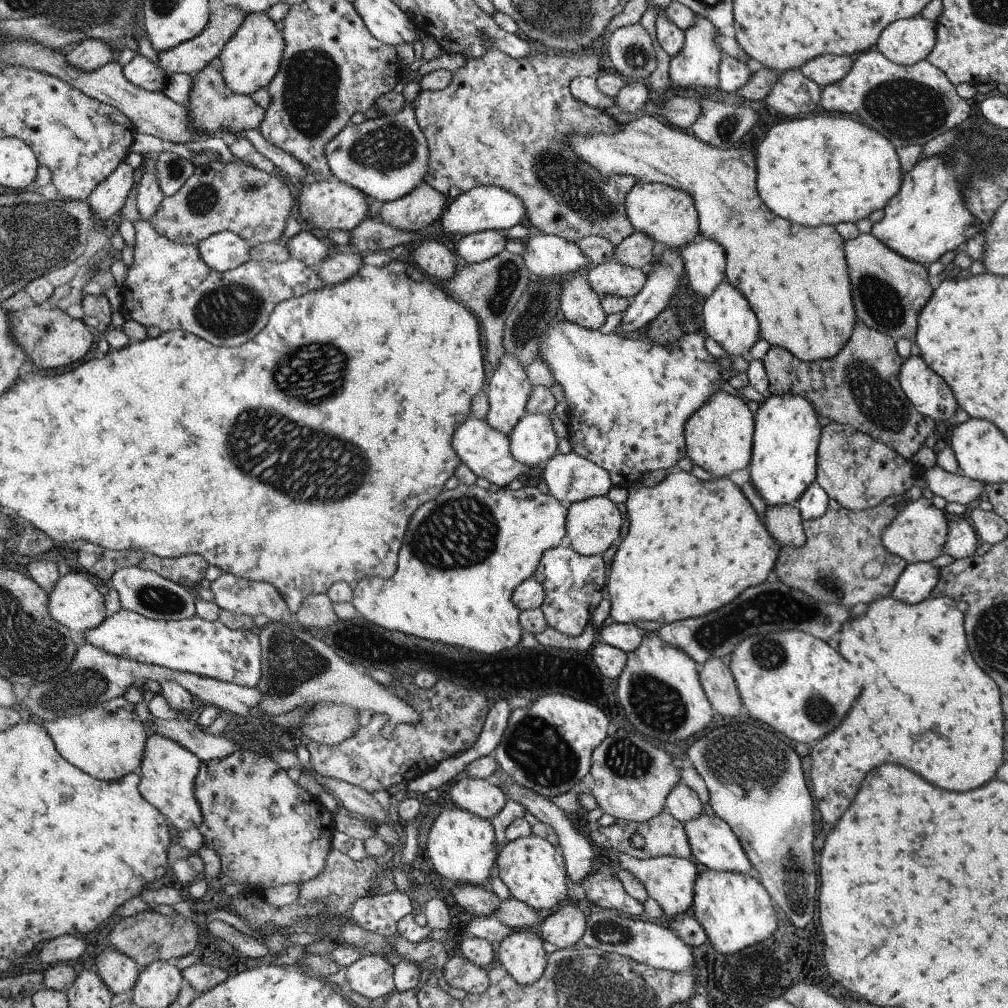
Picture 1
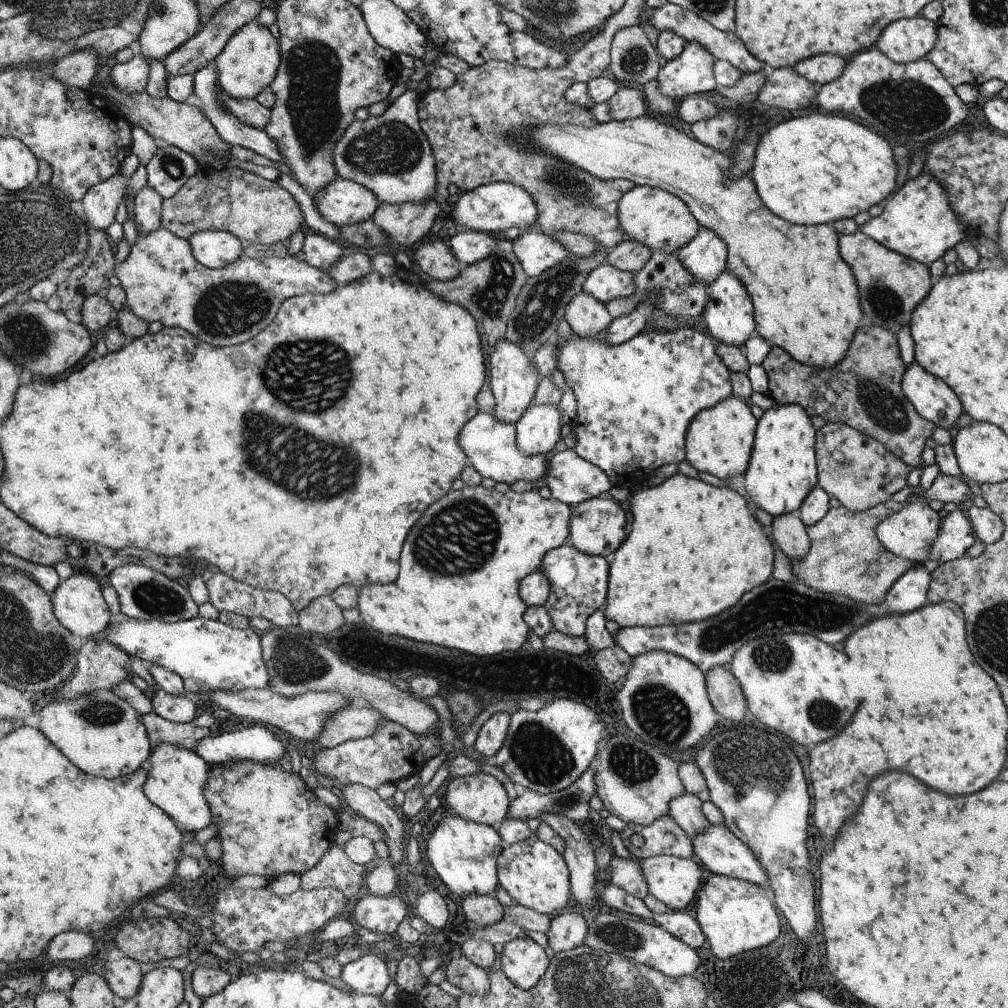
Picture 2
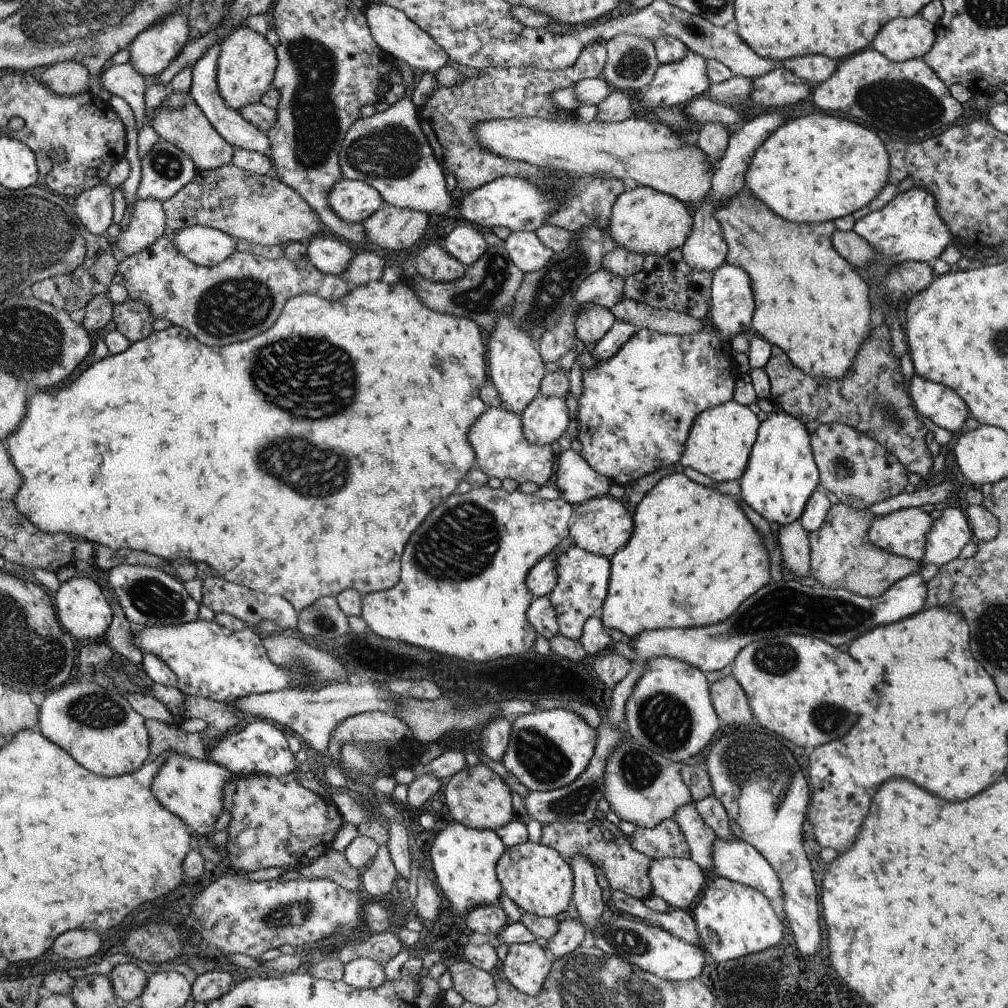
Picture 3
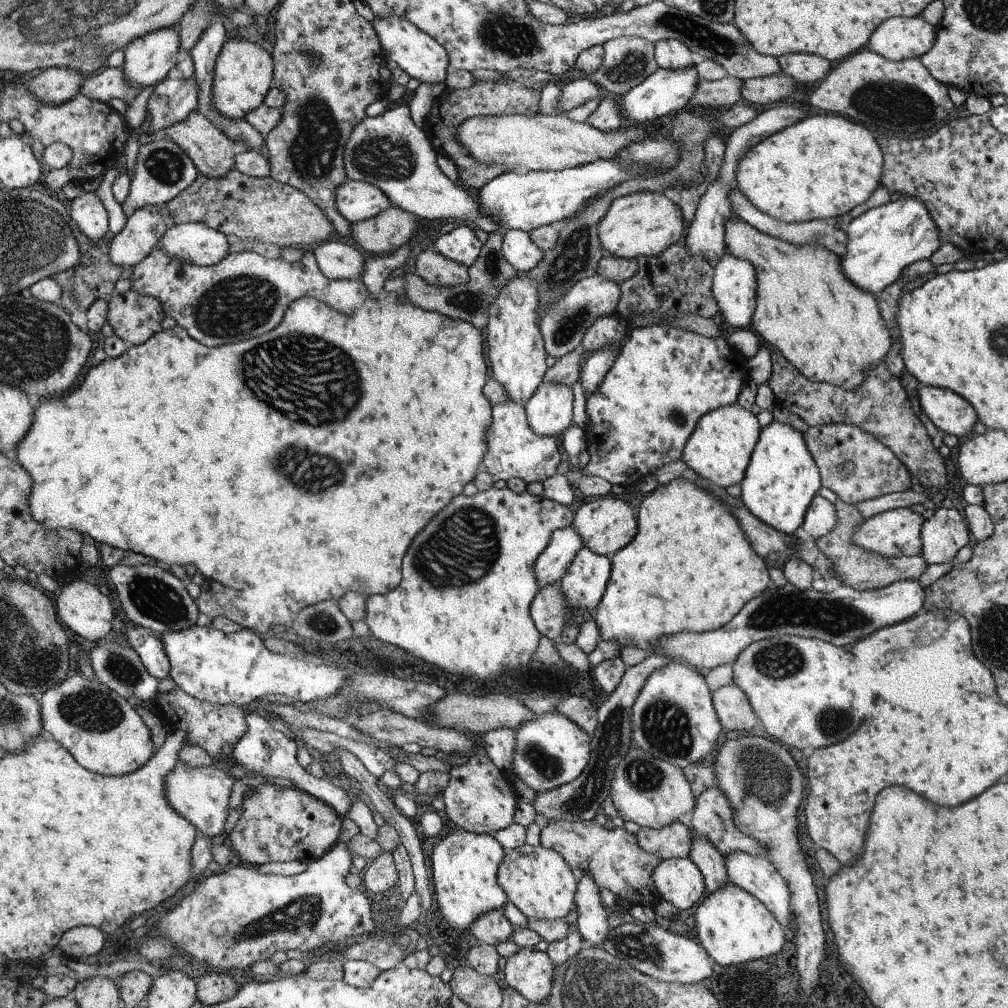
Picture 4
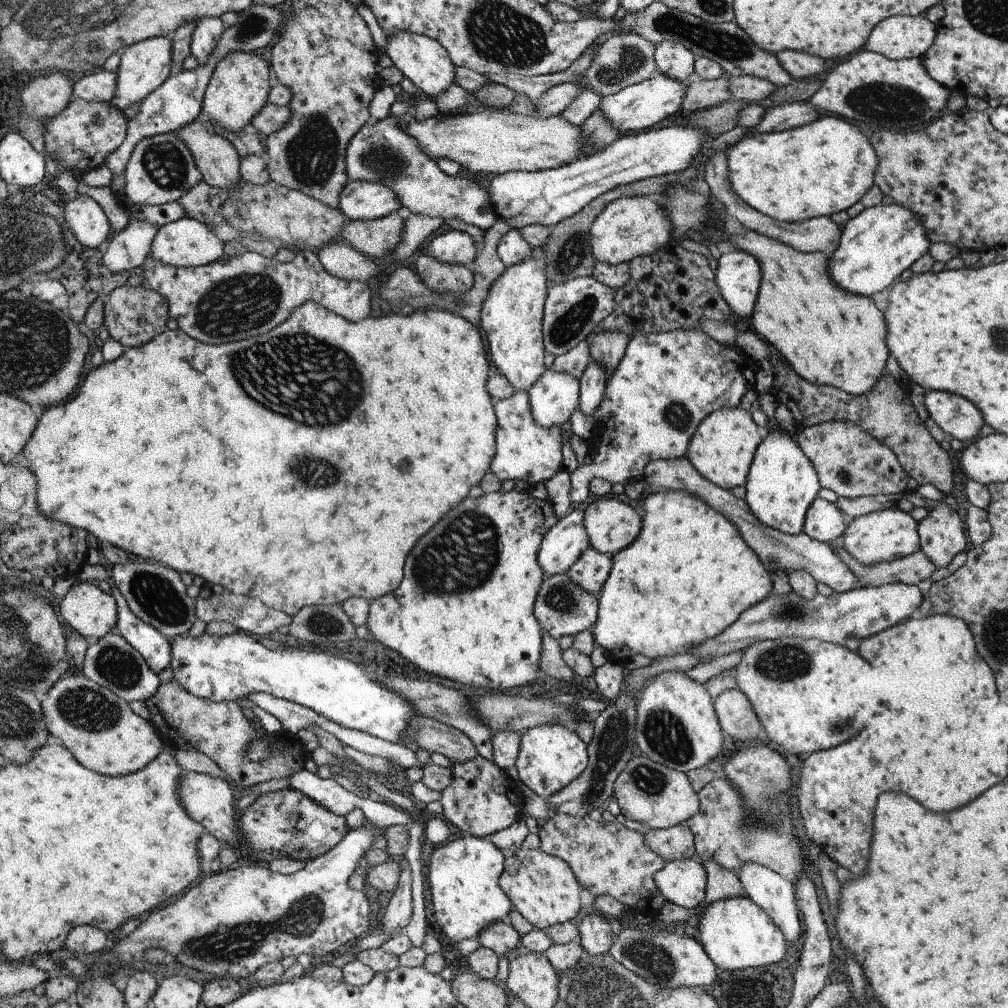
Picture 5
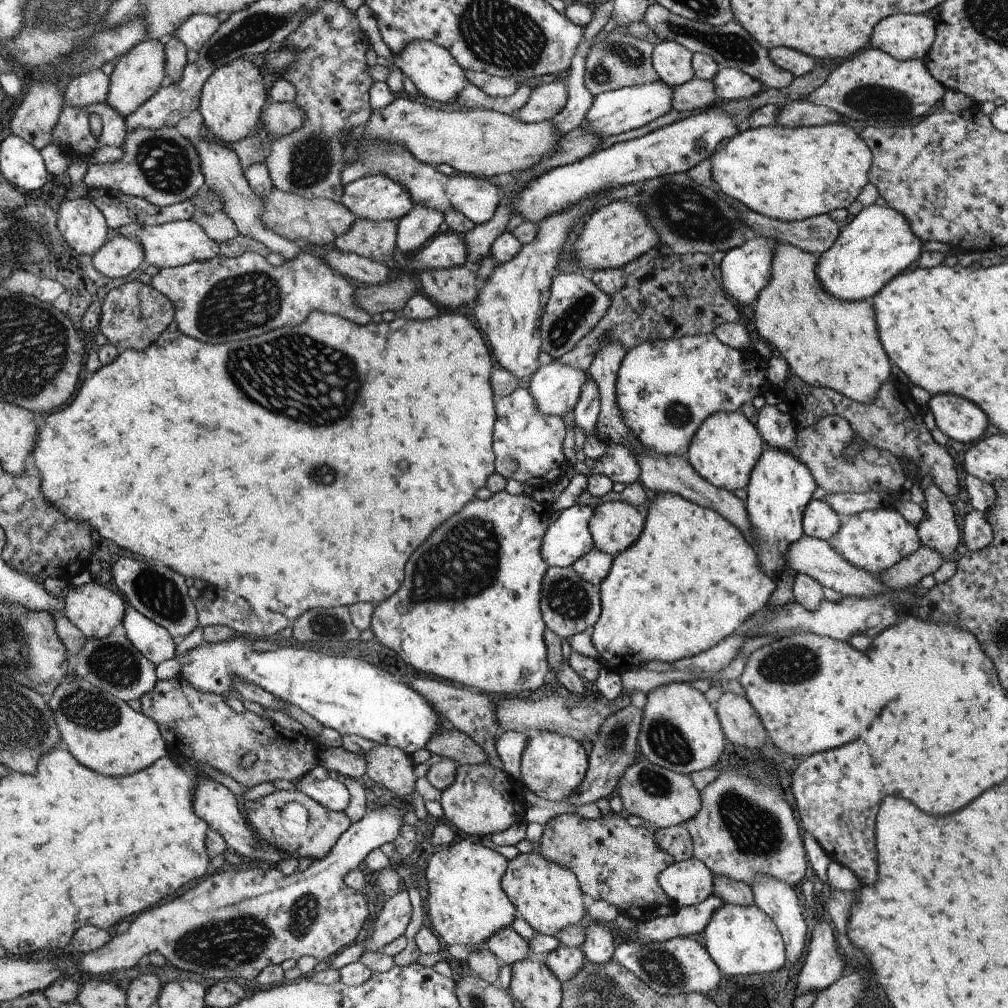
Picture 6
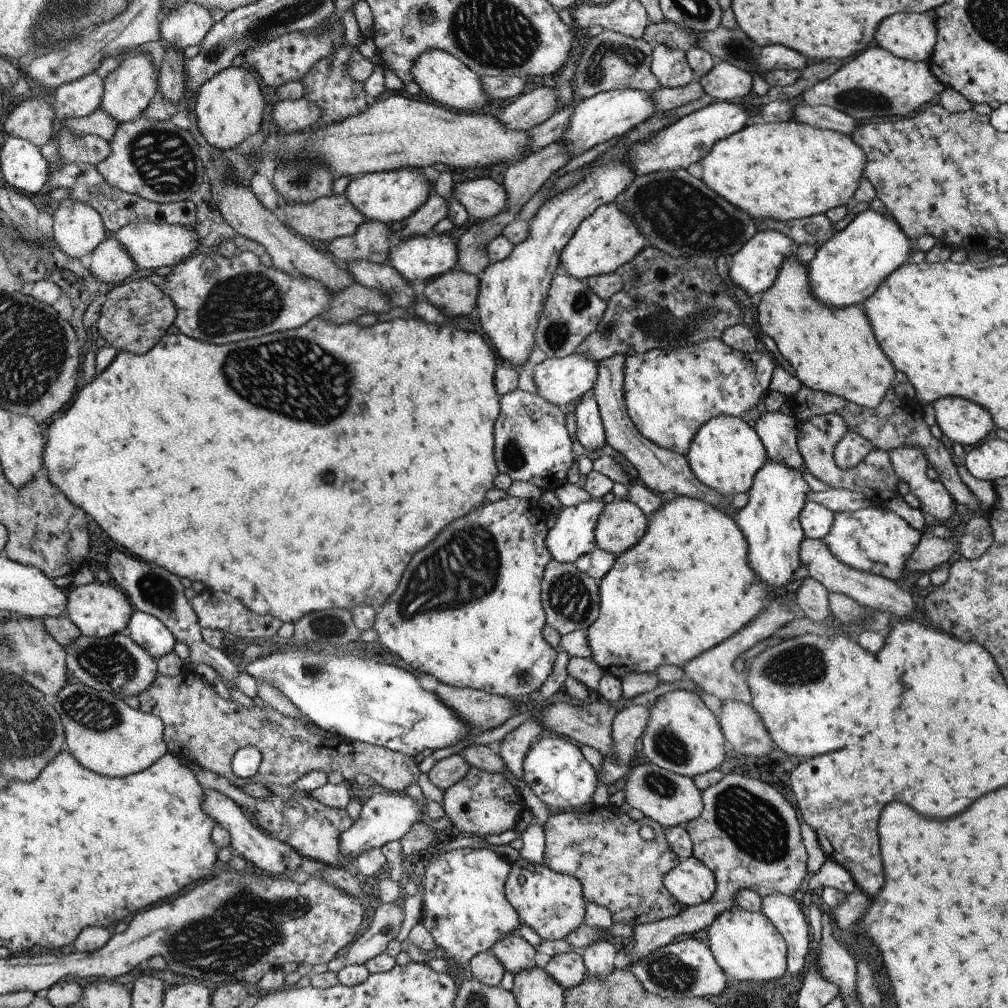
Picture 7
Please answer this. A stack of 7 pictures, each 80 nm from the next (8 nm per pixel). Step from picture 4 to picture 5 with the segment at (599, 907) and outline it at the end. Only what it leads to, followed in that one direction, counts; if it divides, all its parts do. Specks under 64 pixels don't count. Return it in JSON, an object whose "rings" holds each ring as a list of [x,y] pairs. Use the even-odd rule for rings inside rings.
{"rings":[[[600,912],[588,914],[578,926],[579,942],[588,956],[606,956],[612,948],[613,928],[604,917]]]}

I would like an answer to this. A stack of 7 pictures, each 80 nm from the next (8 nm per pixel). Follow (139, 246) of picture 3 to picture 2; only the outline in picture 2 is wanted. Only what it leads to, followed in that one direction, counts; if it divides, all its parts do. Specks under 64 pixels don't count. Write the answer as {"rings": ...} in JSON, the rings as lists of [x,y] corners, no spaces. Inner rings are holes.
{"rings":[[[142,188],[134,198],[138,236],[156,232],[163,223],[163,198],[152,188]]]}

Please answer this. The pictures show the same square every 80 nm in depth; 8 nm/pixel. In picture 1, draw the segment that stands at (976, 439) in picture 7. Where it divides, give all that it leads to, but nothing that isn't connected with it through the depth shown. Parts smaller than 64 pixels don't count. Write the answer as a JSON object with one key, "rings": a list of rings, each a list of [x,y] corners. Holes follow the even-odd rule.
{"rings":[[[915,352],[904,360],[899,382],[910,403],[926,418],[932,418],[940,429],[955,424],[959,407],[948,384]]]}

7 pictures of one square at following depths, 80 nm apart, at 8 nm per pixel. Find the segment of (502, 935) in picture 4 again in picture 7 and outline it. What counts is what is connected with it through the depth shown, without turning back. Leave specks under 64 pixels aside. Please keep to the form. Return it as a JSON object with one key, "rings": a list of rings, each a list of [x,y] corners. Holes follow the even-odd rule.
{"rings":[[[518,932],[504,935],[491,946],[490,951],[505,966],[505,970],[514,976],[518,971],[536,967],[534,962],[536,948]]]}

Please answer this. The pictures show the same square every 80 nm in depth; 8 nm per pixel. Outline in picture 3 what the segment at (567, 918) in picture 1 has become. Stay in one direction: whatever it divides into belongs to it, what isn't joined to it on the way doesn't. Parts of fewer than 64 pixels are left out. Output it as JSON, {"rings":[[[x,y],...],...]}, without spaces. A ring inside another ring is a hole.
{"rings":[[[568,918],[559,923],[556,936],[548,940],[549,954],[554,959],[562,958],[576,951],[584,940],[586,930],[577,918]]]}

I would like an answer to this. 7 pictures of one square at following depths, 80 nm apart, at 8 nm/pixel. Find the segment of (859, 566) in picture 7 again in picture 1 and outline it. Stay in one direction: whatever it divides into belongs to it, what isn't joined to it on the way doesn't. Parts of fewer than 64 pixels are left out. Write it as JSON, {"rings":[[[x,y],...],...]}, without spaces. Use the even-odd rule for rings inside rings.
{"rings":[[[922,496],[918,500],[903,505],[900,507],[896,518],[883,530],[881,539],[883,545],[893,554],[903,558],[907,564],[917,562],[931,562],[934,558],[943,554],[945,540],[949,533],[949,520],[946,519],[946,514],[942,509],[938,509],[932,500]]]}

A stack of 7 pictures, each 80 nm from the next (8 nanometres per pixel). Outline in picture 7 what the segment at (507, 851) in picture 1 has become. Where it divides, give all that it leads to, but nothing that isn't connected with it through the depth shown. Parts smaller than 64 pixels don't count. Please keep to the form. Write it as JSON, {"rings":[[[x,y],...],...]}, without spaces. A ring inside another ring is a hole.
{"rings":[[[525,858],[512,863],[506,884],[507,899],[519,913],[519,919],[545,941],[564,939],[567,934],[584,924],[584,897],[581,882],[575,876],[556,872],[544,864],[532,864]]]}

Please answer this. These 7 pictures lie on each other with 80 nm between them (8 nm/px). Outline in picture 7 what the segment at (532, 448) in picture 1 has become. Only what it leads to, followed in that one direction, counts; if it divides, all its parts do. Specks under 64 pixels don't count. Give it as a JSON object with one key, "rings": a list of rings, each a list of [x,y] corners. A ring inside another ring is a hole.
{"rings":[[[576,353],[546,359],[532,369],[536,394],[561,410],[592,390],[598,376],[597,361]]]}

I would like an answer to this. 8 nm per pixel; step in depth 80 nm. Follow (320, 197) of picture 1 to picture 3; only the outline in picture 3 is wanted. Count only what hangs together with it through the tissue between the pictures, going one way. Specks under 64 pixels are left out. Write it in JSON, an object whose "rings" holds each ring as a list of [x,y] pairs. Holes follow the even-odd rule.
{"rings":[[[342,179],[332,188],[328,200],[332,212],[341,220],[360,224],[375,215],[385,203],[382,194],[371,185],[361,181]]]}

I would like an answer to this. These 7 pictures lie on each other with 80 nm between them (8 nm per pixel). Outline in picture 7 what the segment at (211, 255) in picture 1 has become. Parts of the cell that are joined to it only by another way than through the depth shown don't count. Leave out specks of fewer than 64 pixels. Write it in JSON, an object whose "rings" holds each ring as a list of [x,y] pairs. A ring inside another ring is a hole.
{"rings":[[[144,221],[141,223],[128,223],[120,230],[117,230],[112,236],[115,236],[120,244],[131,254],[136,260],[137,268],[146,270],[156,270],[162,266],[178,266],[186,258],[190,258],[194,250],[198,248],[199,236],[195,233],[194,228],[186,225],[158,224]]]}

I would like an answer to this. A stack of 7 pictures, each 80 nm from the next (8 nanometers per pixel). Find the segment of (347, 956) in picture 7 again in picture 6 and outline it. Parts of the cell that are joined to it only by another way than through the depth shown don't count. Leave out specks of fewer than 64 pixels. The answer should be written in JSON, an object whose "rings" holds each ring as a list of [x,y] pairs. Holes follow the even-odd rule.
{"rings":[[[400,889],[385,902],[383,909],[374,922],[374,934],[365,951],[380,951],[389,942],[404,935],[412,916],[412,904],[408,889]]]}

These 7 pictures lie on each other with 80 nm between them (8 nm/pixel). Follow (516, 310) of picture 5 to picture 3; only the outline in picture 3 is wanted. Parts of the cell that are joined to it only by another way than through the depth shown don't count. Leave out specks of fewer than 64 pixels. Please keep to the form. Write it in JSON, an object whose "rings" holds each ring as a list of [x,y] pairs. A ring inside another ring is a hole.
{"rings":[[[500,314],[494,330],[490,332],[488,344],[488,370],[492,376],[492,382],[502,398],[504,410],[523,415],[528,404],[535,400],[542,387],[543,378],[547,371],[543,357],[540,356],[538,342],[530,338],[530,334],[522,332],[510,314]]]}

